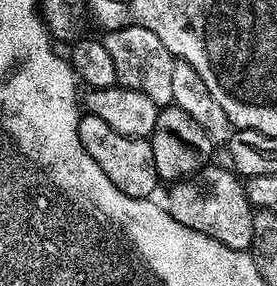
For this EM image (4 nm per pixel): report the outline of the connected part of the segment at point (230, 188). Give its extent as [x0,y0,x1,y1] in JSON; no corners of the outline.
[164,166,255,250]

